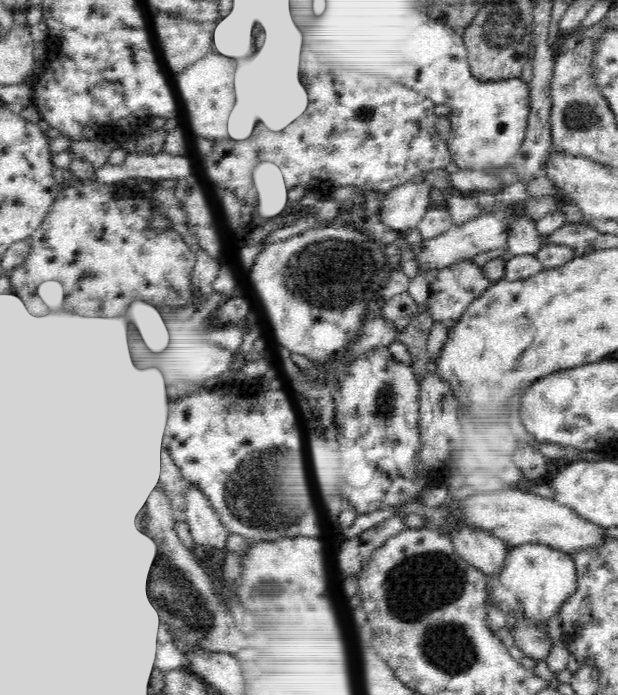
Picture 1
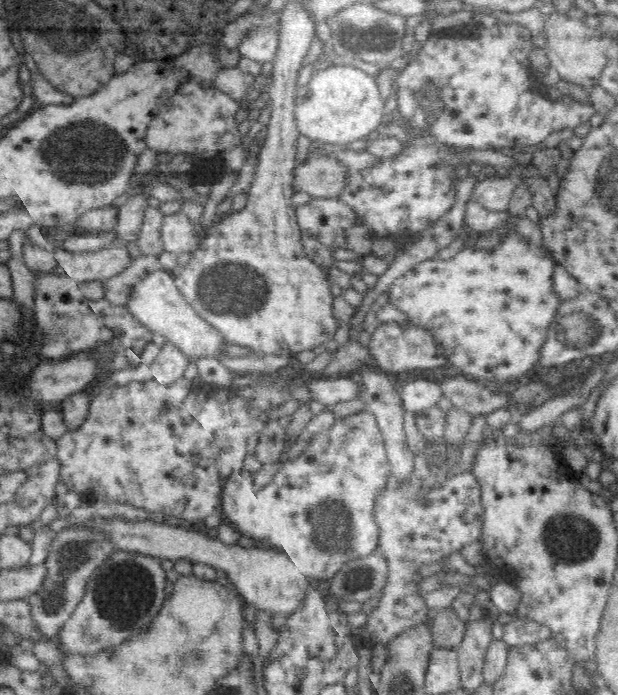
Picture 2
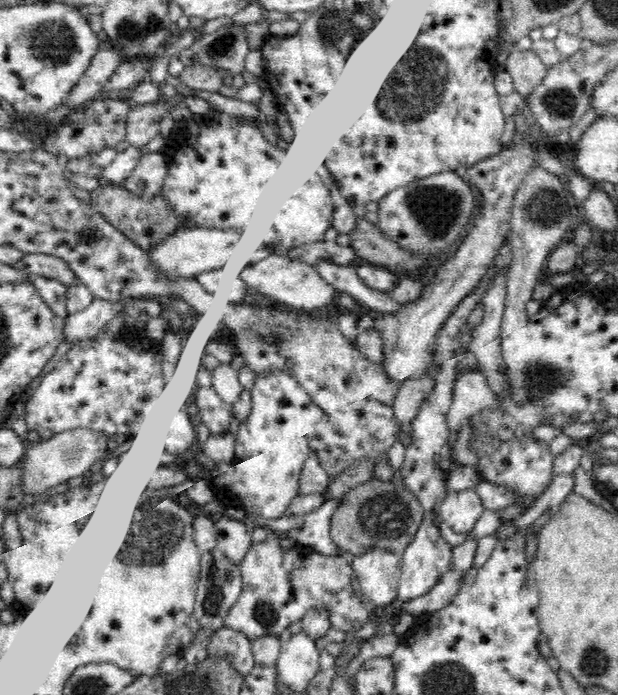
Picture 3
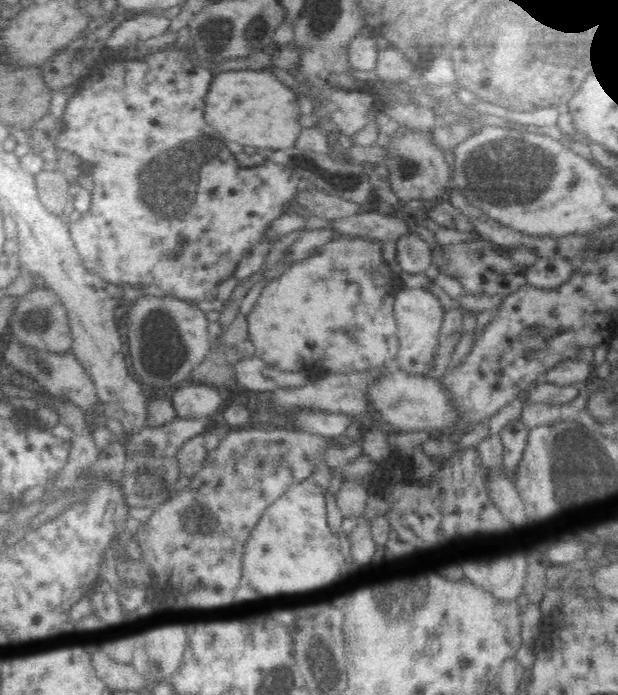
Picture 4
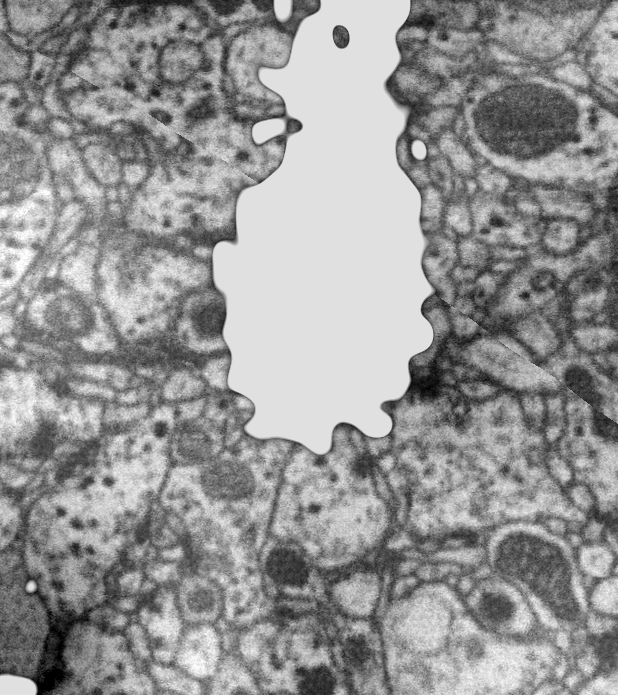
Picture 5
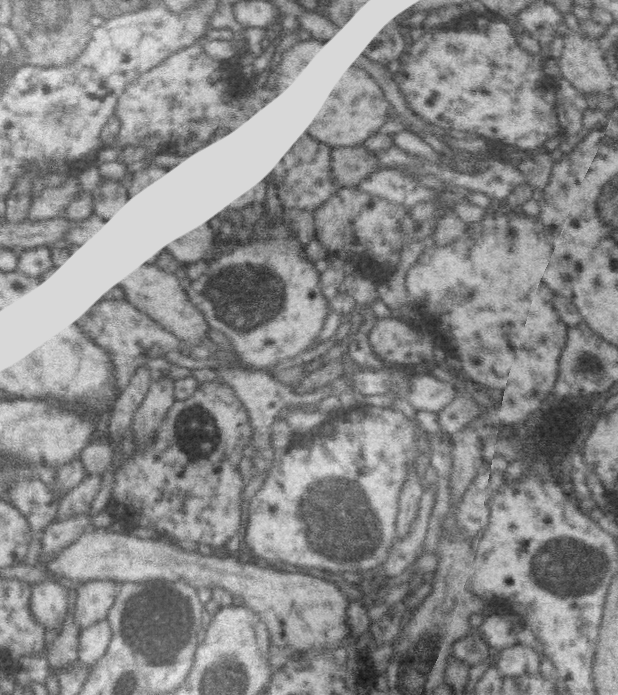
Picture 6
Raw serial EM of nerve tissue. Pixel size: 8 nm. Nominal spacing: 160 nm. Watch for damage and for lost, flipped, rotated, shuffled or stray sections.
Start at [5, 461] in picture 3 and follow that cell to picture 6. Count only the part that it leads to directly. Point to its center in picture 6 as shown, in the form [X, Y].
[48, 603]

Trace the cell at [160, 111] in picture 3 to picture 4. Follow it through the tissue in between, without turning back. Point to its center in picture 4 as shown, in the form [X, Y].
[414, 254]

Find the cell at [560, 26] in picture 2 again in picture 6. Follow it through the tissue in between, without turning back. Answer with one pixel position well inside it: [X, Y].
[581, 63]

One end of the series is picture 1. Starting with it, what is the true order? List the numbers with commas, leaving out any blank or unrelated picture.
1, 6, 2, 5, 4, 3

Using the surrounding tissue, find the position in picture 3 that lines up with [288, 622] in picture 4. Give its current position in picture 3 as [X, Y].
[250, 569]

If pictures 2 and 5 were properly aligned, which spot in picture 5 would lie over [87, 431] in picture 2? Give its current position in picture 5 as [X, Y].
[535, 454]

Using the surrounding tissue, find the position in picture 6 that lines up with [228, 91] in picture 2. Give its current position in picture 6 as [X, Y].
[211, 43]

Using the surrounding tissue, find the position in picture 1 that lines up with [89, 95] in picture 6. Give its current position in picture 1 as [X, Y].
[459, 92]

